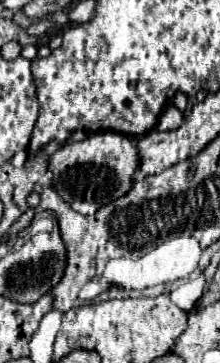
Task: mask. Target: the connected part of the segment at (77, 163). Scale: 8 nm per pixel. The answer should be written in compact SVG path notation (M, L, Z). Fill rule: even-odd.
M100 131L88 135L84 141L60 147L48 165L54 173L54 189L62 195L74 211L94 215L100 207L124 197L134 185L134 175L140 167L140 151L136 141L116 131Z

